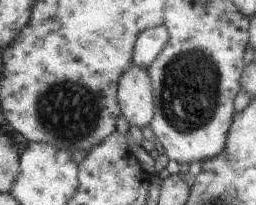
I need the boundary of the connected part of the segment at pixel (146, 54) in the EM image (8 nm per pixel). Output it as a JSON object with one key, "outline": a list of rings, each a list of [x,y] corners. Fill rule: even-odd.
{"outline":[[[165,24],[145,30],[138,37],[133,63],[147,69],[151,68],[169,42],[170,33]]]}

